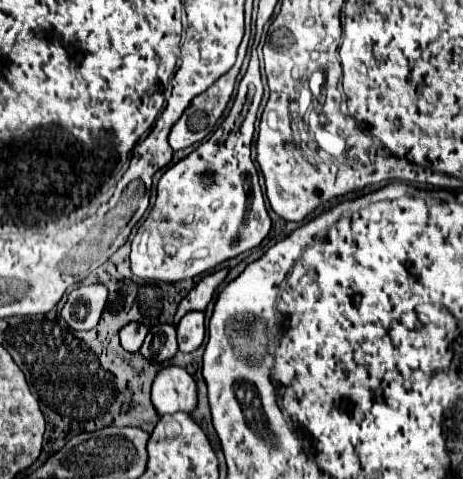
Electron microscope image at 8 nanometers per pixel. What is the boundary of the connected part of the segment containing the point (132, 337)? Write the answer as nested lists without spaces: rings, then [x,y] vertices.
[[[127,323],[121,331],[119,331],[119,337],[121,337],[121,345],[123,349],[127,351],[139,351],[145,335],[147,335],[149,327],[145,323]]]

